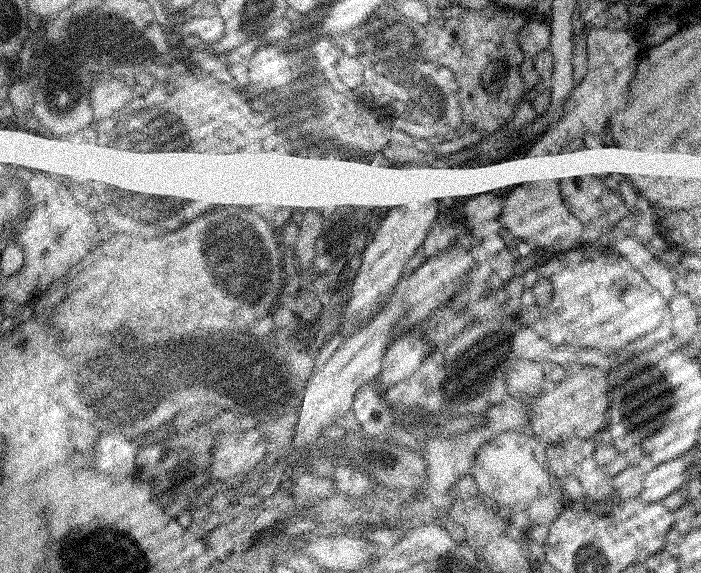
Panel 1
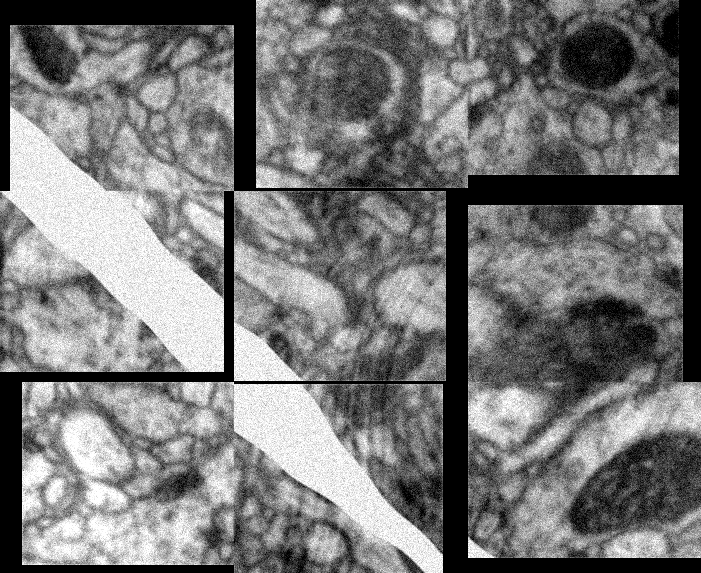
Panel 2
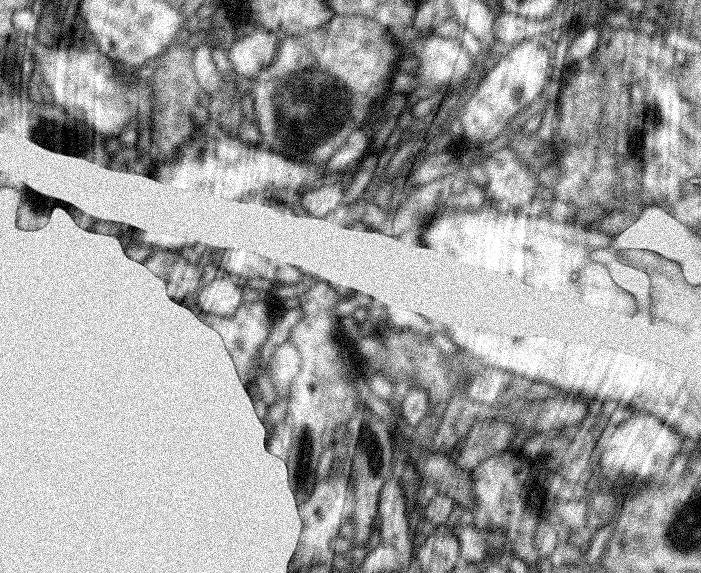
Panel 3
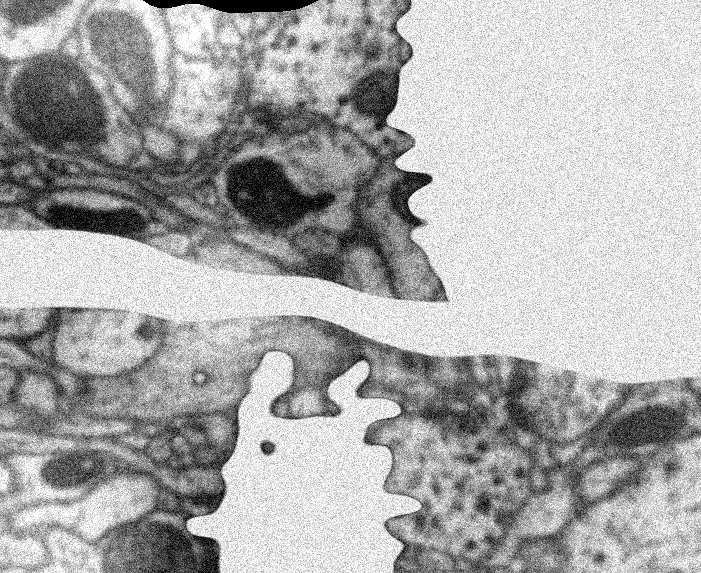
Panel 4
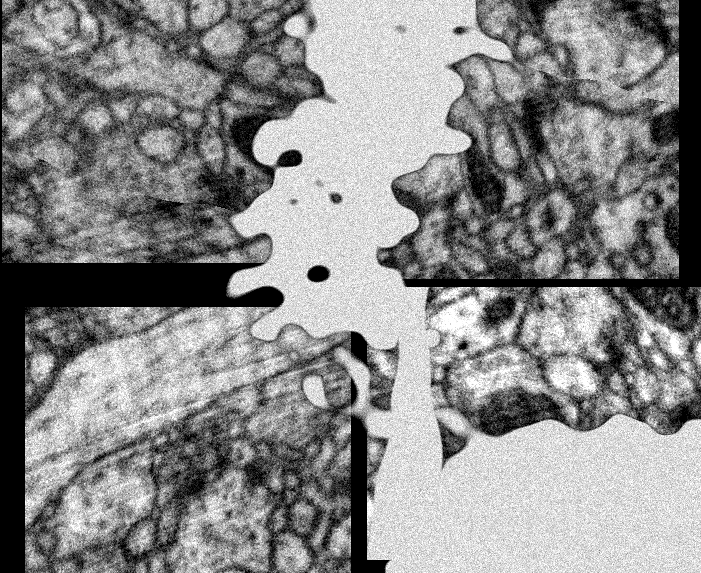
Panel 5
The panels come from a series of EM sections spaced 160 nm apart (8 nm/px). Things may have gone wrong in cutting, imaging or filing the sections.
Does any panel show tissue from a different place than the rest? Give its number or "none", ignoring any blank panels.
4

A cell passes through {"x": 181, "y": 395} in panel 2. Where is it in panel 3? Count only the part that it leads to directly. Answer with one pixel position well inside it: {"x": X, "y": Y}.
{"x": 282, "y": 368}

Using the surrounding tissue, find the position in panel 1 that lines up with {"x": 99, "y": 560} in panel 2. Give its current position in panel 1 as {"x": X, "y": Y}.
{"x": 650, "y": 568}

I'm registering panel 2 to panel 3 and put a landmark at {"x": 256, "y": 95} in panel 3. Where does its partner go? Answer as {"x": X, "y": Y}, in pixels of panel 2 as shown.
{"x": 178, "y": 131}

